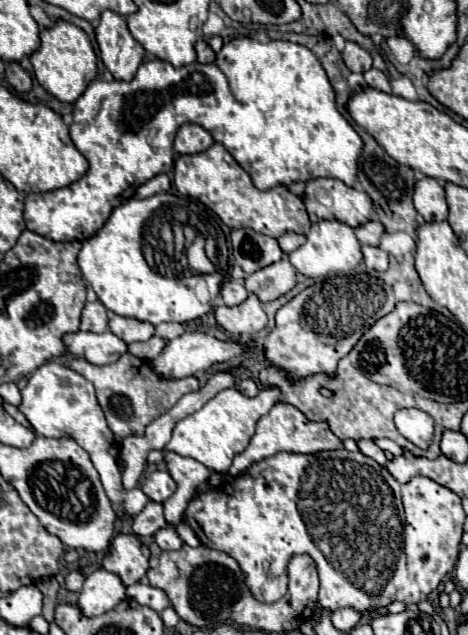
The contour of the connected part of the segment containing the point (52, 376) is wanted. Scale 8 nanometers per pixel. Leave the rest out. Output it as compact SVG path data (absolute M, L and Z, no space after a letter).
M58 362L42 364L30 376L28 386L22 390L20 412L30 420L30 424L34 426L34 430L40 436L46 436L46 438L72 436L84 450L88 450L112 504L122 504L130 516L136 516L150 502L150 498L146 498L146 494L140 488L134 488L130 492L126 492L122 488L120 470L118 470L116 438L114 438L112 430L108 428L104 412L94 396L94 386L84 376L80 376L78 372L66 368Z

